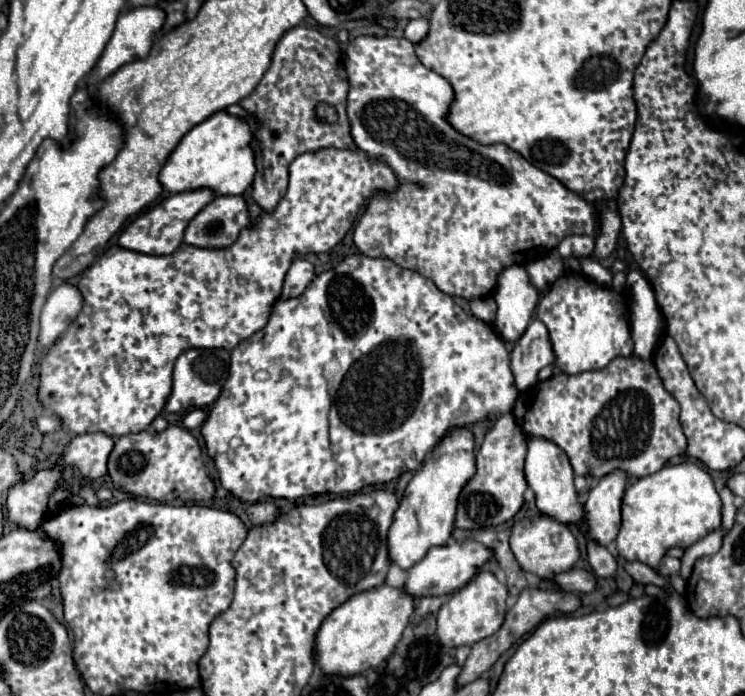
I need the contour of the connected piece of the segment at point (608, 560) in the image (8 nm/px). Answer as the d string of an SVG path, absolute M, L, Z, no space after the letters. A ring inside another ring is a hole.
M586 537L586 547L588 547L588 559L590 559L594 573L598 577L612 577L616 573L616 567L618 567L612 553L604 545L600 545L588 537Z

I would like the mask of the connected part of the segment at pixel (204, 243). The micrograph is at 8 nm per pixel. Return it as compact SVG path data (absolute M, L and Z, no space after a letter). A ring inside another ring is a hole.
M218 195L210 205L206 205L188 225L184 233L184 243L200 249L226 249L230 247L242 227L236 223L236 205L228 203Z

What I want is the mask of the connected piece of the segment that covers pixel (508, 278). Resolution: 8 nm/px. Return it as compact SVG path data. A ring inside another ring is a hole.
M508 265L498 275L496 289L492 291L492 299L498 305L494 329L504 341L514 343L524 333L532 319L538 297L540 291L532 287L524 265Z

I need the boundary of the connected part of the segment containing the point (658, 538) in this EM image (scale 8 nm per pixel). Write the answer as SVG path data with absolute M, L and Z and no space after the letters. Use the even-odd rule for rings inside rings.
M682 461L678 465L666 465L626 487L622 499L622 527L616 545L624 559L638 559L656 569L670 547L688 549L720 527L722 499L710 473L696 463Z

